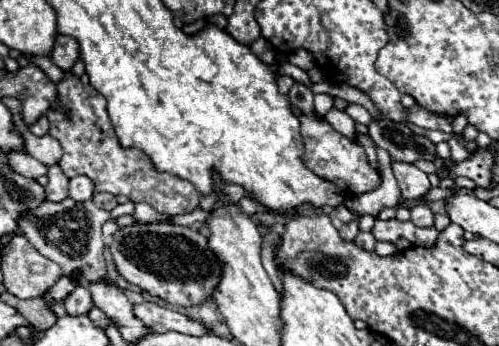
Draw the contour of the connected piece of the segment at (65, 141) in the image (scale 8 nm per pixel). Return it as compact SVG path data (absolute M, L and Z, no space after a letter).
M67 73L65 79L57 83L57 99L53 101L47 119L51 123L49 133L59 139L63 147L59 167L69 179L87 175L93 181L95 191L127 195L133 203L145 201L159 213L167 215L191 213L199 207L201 193L193 187L193 183L169 173L159 173L143 151L121 147L107 115L105 97L89 83L81 83L81 79L73 73Z

